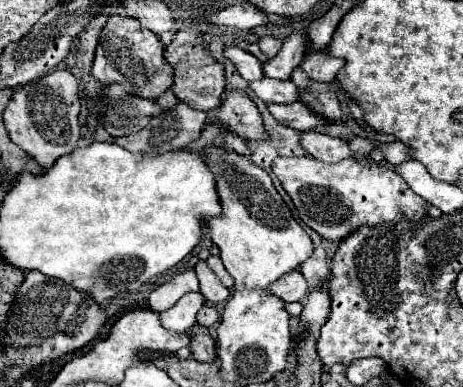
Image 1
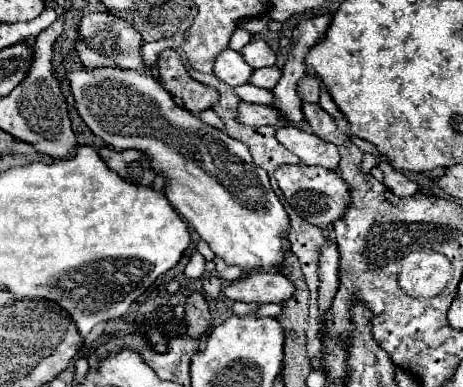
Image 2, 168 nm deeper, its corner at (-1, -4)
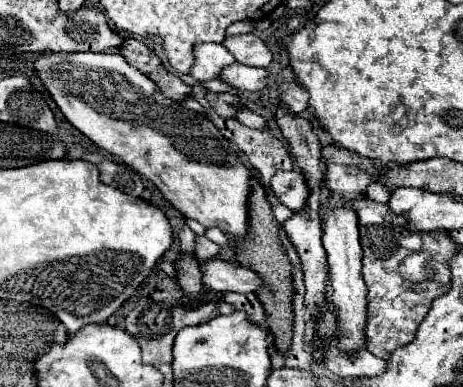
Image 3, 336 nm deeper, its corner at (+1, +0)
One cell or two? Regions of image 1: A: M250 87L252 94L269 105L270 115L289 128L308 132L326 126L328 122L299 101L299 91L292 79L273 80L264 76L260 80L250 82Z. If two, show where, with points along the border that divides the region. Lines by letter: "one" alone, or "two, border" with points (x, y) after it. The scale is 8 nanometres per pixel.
A: two, border (298, 101), (283, 103), (268, 104)

